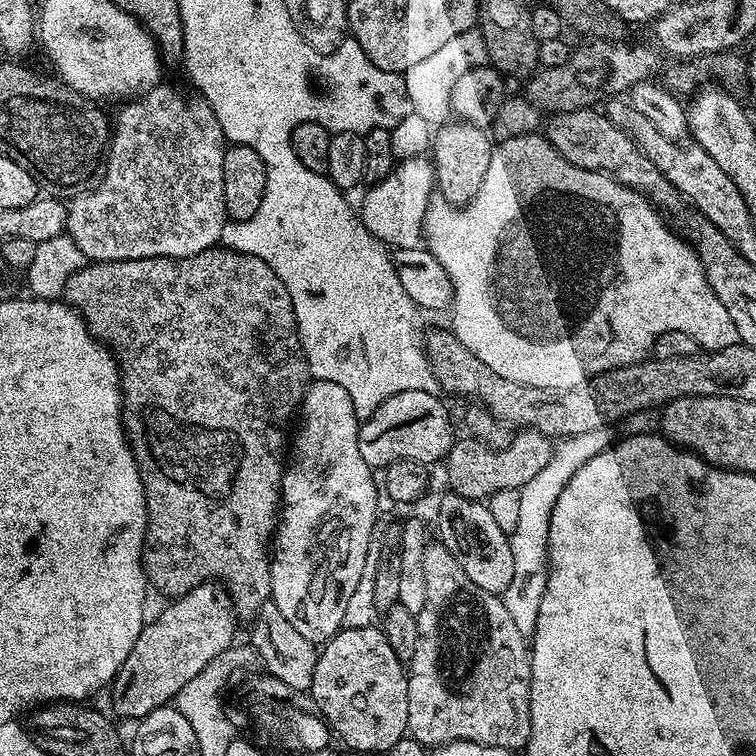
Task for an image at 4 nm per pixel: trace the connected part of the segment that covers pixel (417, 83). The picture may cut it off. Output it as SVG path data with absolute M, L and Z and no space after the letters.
M479 31L463 32L458 38L450 38L442 50L430 54L423 62L410 66L410 70L402 73L406 82L406 94L408 101L412 104L412 111L416 112L430 126L439 126L449 119L452 112L452 91L454 82L466 74L466 70L478 68L489 63L488 51Z

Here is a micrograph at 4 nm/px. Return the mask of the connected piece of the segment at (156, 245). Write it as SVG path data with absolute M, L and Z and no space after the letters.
M166 84L156 85L141 97L127 101L118 114L112 126L112 142L108 148L108 165L103 182L91 192L83 192L80 196L73 196L67 201L68 227L66 235L72 239L84 255L85 261L128 261L141 260L150 257L192 257L194 254L205 252L215 247L221 238L222 230L227 224L225 210L224 160L226 141L222 134L221 123L213 108L201 96L188 98L176 89Z

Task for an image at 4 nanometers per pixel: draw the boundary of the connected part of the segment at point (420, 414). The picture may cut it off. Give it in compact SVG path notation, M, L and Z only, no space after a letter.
M406 390L402 394L394 394L386 398L374 410L374 414L362 421L358 434L358 454L362 454L362 462L366 462L373 470L383 470L390 462L399 460L416 460L425 466L432 466L435 460L443 461L452 449L454 435L452 436L452 424L448 421L448 412L444 404L439 400L439 395L423 392L422 390Z

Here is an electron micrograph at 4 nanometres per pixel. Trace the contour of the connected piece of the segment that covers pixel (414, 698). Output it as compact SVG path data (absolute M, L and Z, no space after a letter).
M439 542L429 543L424 549L422 558L422 574L424 575L424 605L416 617L418 622L418 650L414 650L414 658L407 661L408 673L408 701L410 714L408 715L408 732L423 746L439 746L449 744L455 740L469 740L494 748L510 748L524 750L528 747L530 738L530 686L532 685L532 658L529 641L520 633L518 626L510 618L510 610L506 610L503 599L495 592L482 590L482 586L474 586L470 578L466 578L466 570L458 566L458 558L446 550L446 546Z

